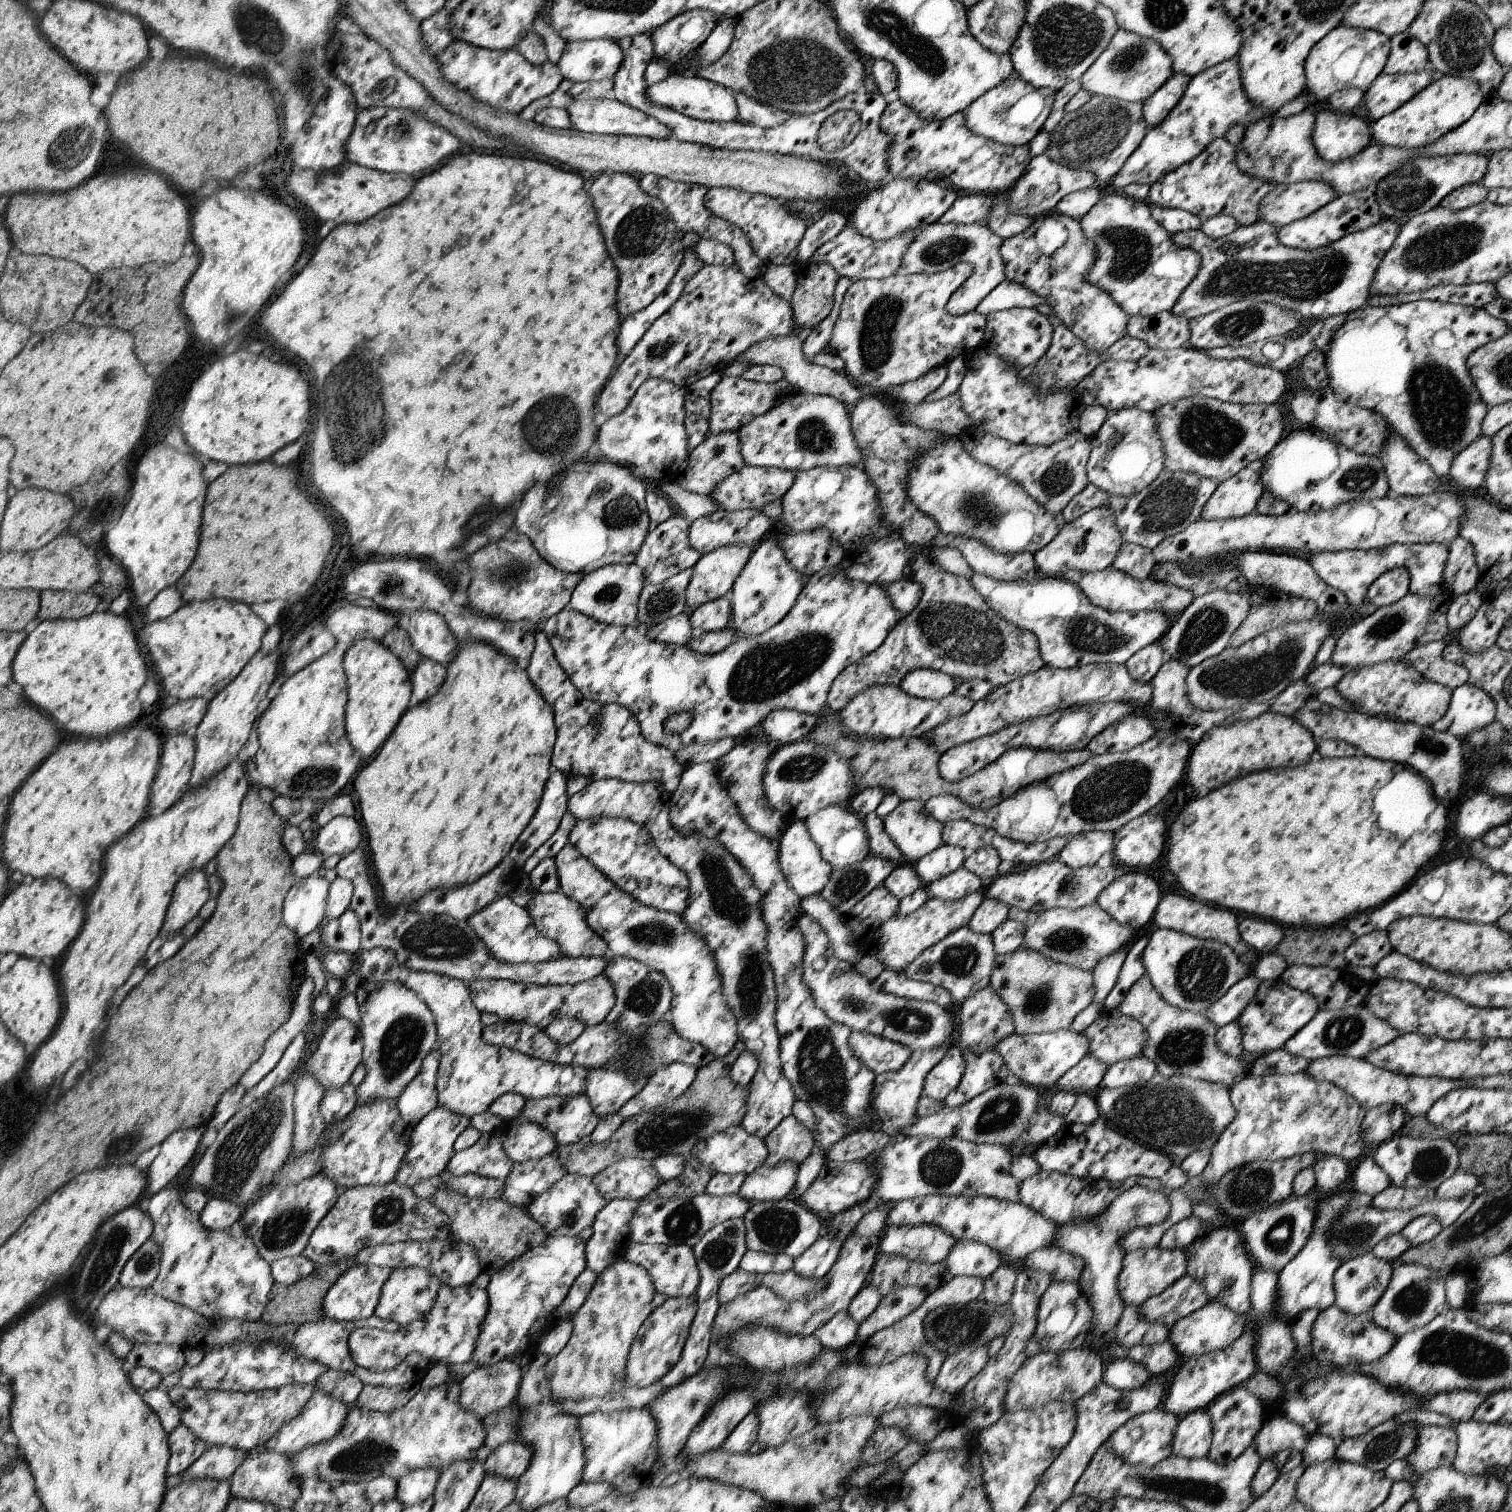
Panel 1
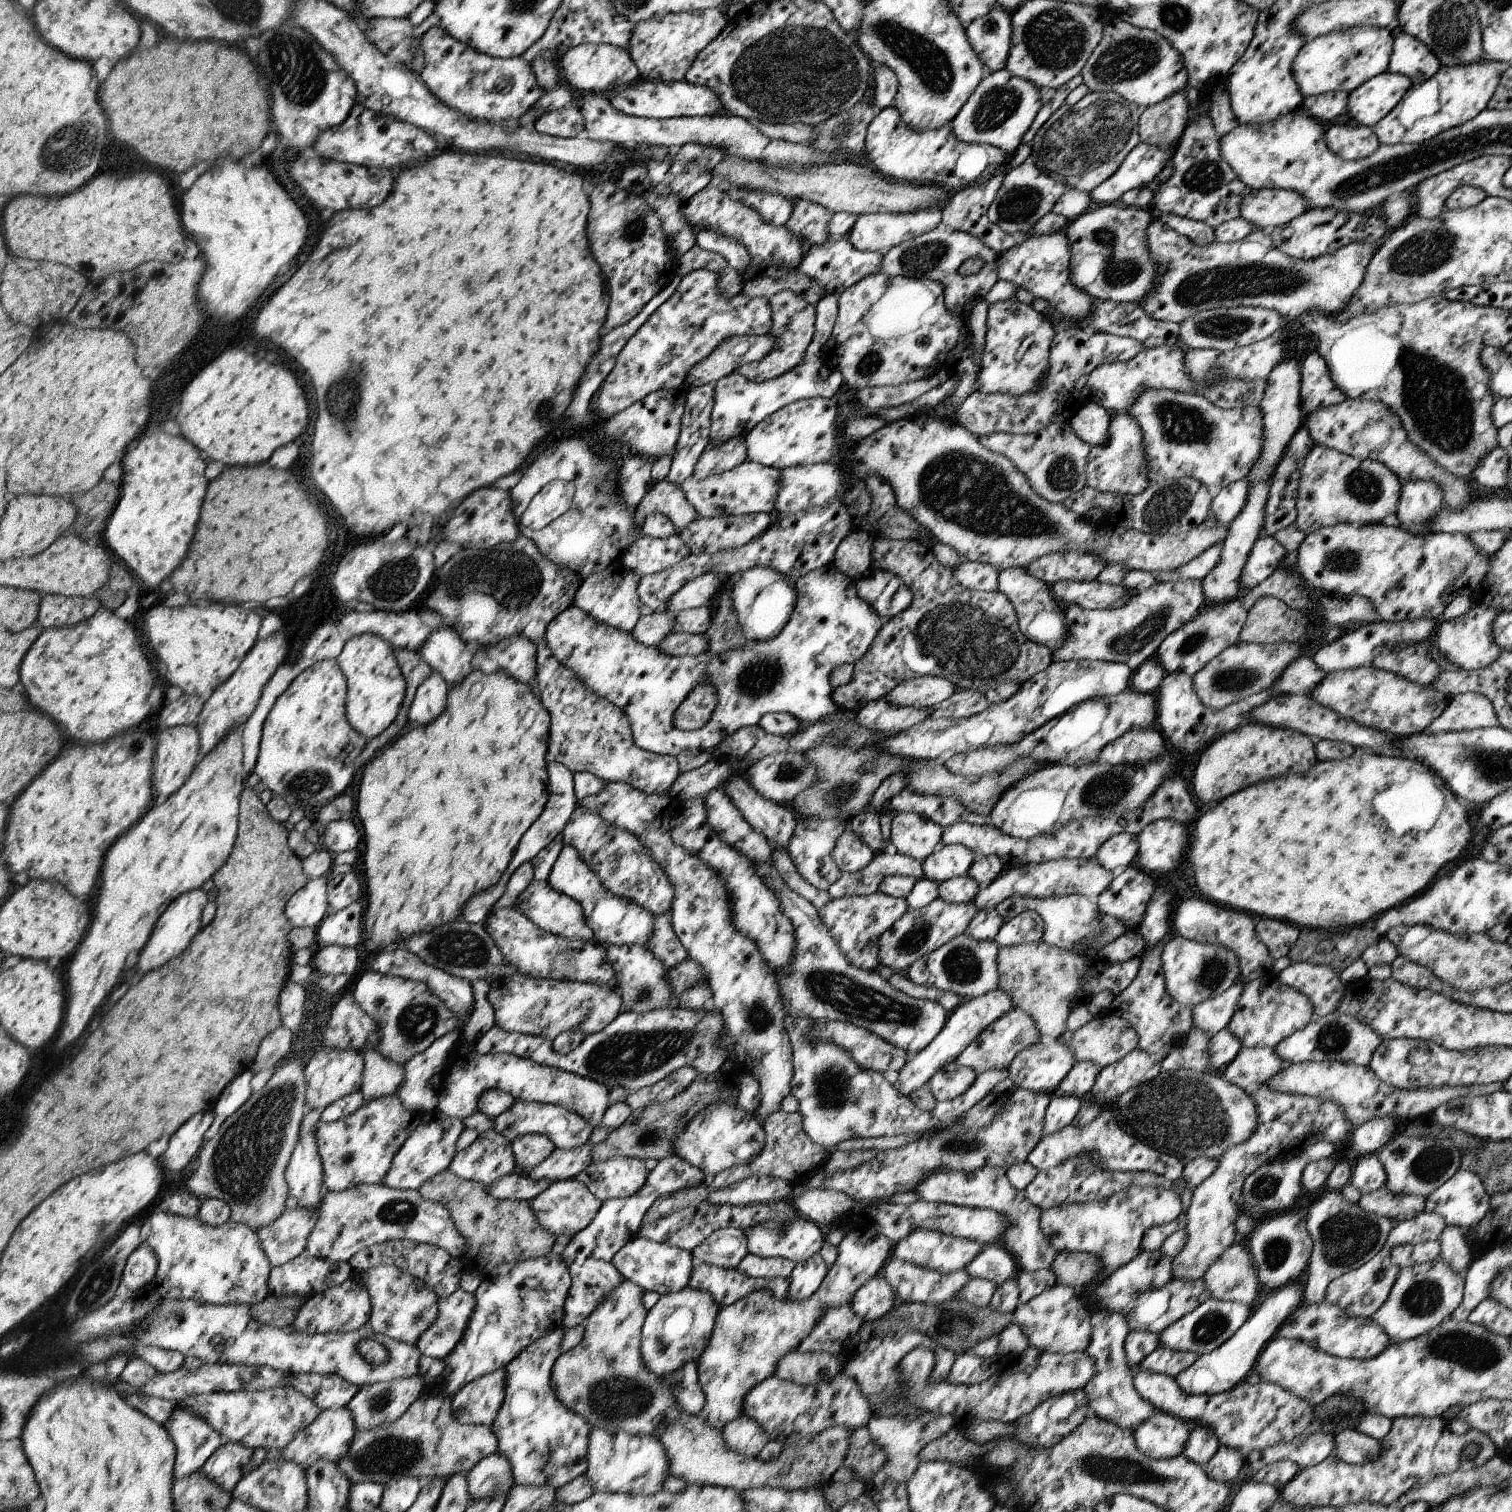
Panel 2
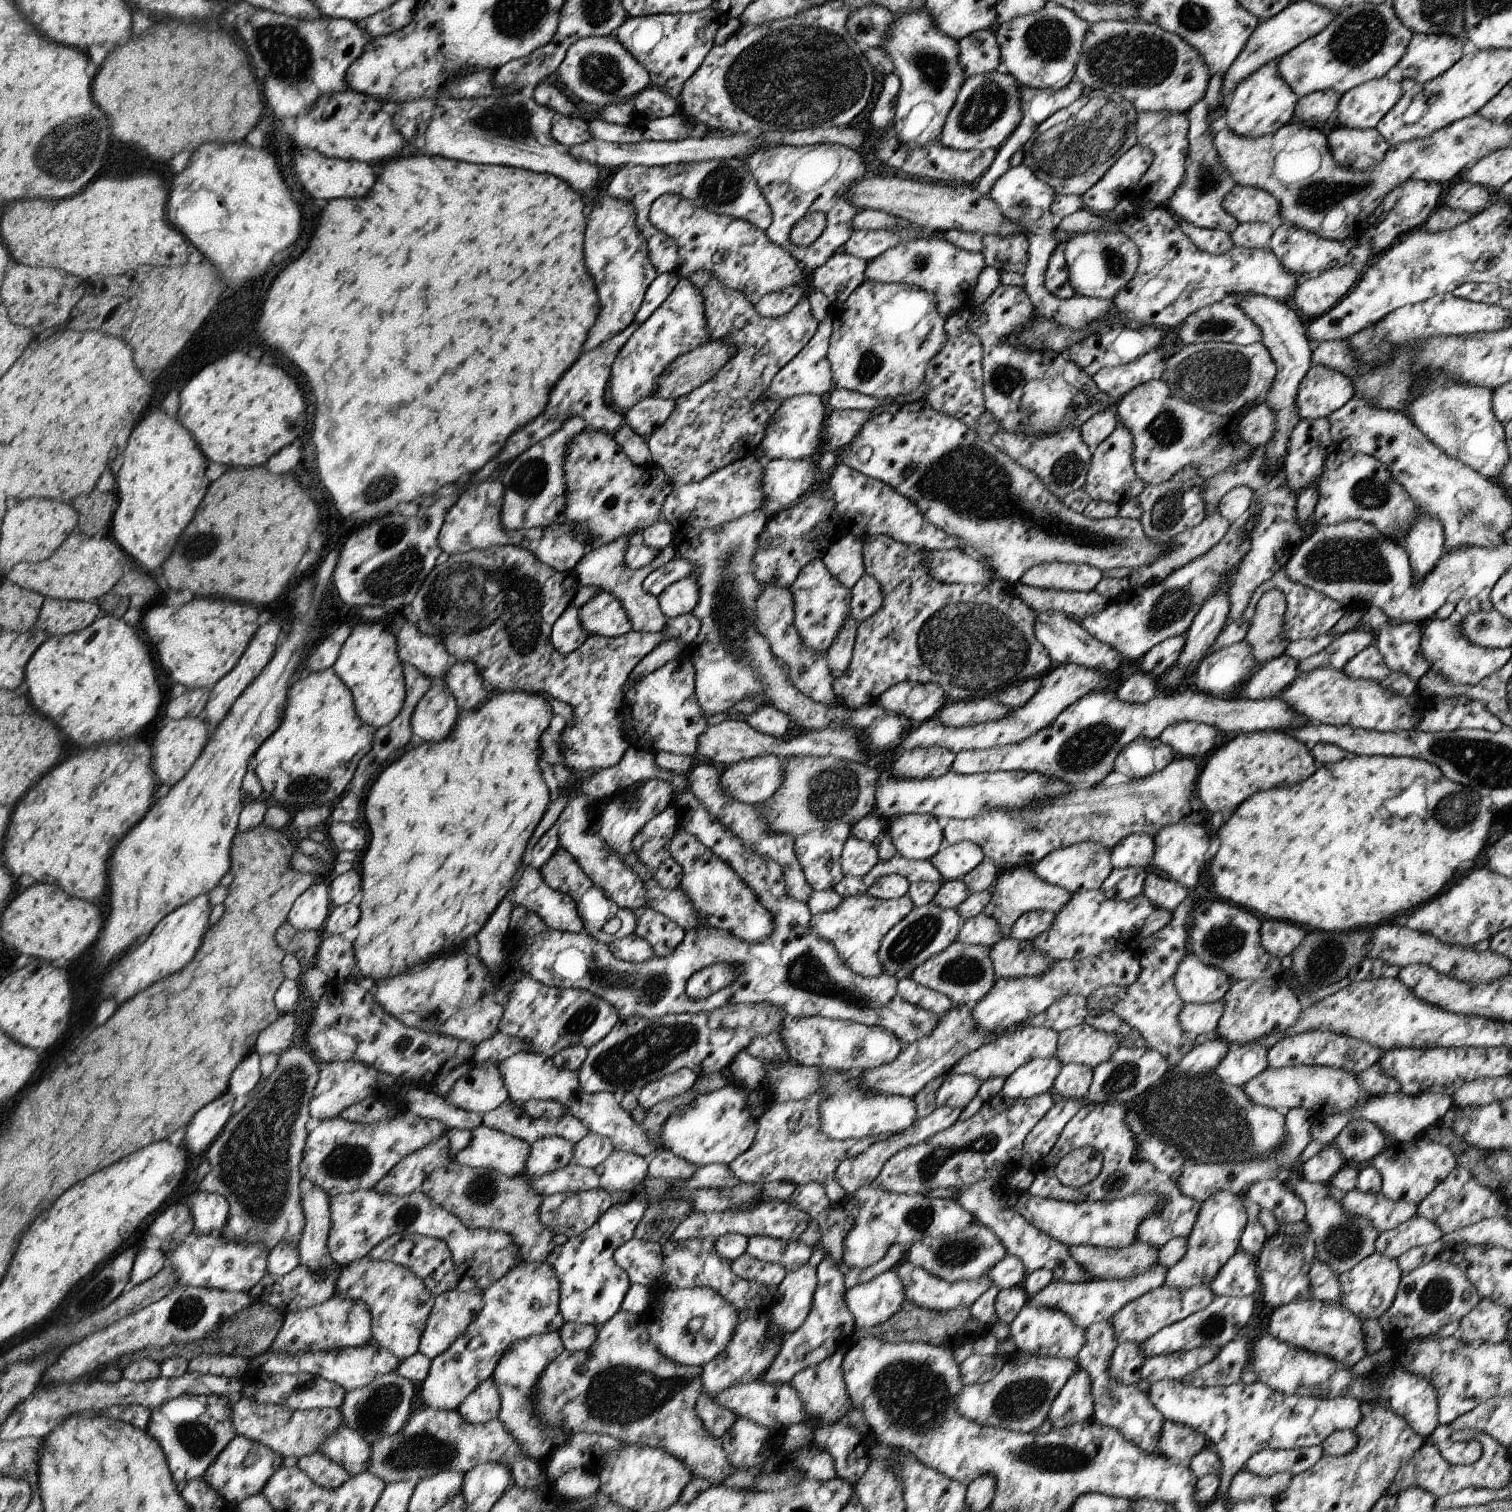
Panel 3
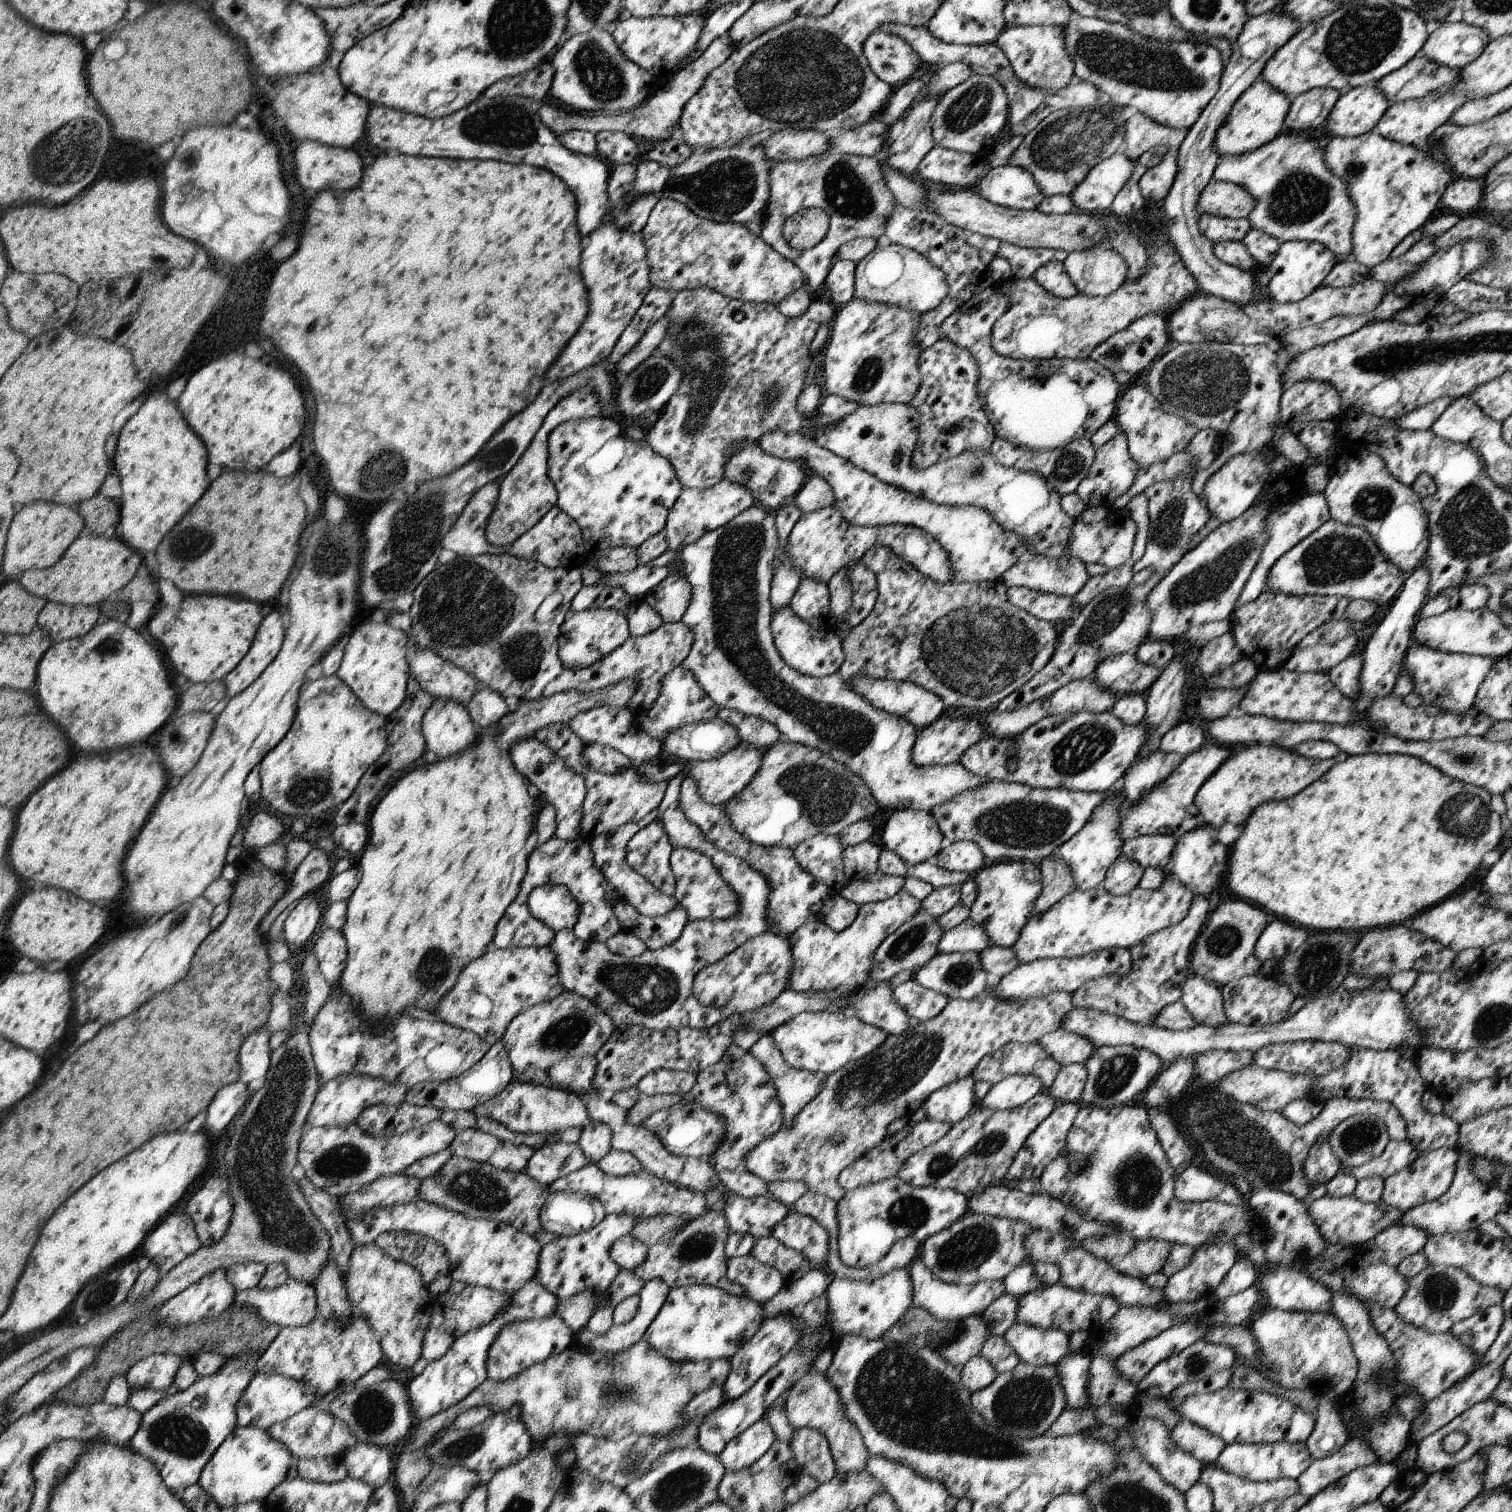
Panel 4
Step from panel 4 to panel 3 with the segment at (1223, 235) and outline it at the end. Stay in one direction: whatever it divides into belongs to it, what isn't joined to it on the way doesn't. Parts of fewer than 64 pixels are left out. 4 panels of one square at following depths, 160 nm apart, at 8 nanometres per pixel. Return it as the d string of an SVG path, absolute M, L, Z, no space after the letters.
M1206 98L1202 99L1194 104L1186 115L1189 120L1189 151L1185 166L1186 176L1178 190L1164 204L1164 207L1170 210L1178 220L1195 224L1203 229L1232 234L1238 228L1239 222L1223 209L1222 201L1236 184L1230 173L1223 168L1217 150L1213 145L1214 133L1208 120L1209 102Z

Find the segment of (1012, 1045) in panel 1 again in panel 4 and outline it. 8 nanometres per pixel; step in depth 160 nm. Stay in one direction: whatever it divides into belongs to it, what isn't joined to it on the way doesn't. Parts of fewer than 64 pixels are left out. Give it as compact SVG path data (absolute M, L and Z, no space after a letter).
M1010 1075L992 1085L977 1106L992 1111L1012 1110L1042 1090L1042 1083L1034 1075Z

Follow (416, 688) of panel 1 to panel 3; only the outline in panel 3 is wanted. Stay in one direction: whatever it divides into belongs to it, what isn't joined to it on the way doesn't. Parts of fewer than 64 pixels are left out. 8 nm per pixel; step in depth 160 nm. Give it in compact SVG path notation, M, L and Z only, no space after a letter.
M444 680L432 683L433 686L419 702L412 718L418 742L440 742L450 736L452 728L459 722L457 697Z

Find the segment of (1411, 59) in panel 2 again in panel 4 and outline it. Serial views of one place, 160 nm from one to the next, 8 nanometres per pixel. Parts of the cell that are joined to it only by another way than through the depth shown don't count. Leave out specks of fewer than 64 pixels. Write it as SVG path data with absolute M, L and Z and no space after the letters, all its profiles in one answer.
M1446 21L1429 34L1418 55L1426 55L1442 66L1461 69L1475 61L1490 41L1490 35L1476 25Z

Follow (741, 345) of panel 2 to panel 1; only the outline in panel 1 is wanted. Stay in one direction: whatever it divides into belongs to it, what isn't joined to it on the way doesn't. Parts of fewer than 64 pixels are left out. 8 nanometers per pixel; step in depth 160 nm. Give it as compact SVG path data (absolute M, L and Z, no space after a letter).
M802 331L799 335L791 334L785 337L765 338L753 344L752 347L746 349L742 354L739 354L734 361L746 362L752 365L776 365L782 367L783 370L786 370L786 380L791 386L794 386L795 390L813 395L830 395L845 403L851 412L852 407L864 396L863 389L854 384L844 372L835 371L806 361L802 345L807 335L808 332Z

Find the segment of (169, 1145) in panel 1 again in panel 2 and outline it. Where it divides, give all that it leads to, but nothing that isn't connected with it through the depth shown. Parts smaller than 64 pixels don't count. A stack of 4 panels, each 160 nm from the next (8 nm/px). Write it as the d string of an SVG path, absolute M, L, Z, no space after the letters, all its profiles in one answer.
M210 1110L200 1112L194 1118L190 1118L190 1122L186 1122L186 1126L178 1130L178 1134L174 1134L166 1154L161 1156L162 1162L166 1161L167 1173L178 1172L196 1156L198 1148L204 1142L206 1130L212 1126L212 1120L214 1120L214 1112Z

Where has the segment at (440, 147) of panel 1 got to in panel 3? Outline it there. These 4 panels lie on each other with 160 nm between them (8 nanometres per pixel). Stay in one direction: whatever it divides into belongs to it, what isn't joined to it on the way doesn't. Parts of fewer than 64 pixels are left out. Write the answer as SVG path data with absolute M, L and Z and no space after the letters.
M350 87L339 93L320 95L309 113L299 114L295 123L296 142L309 149L321 151L327 157L380 163L380 158L387 161L393 159L406 146L383 104Z

